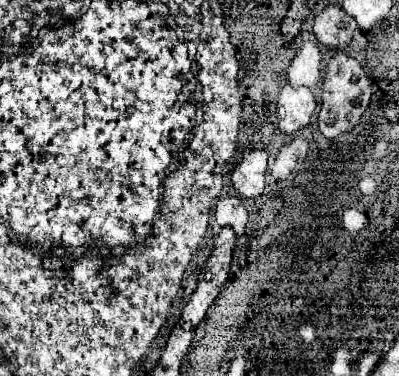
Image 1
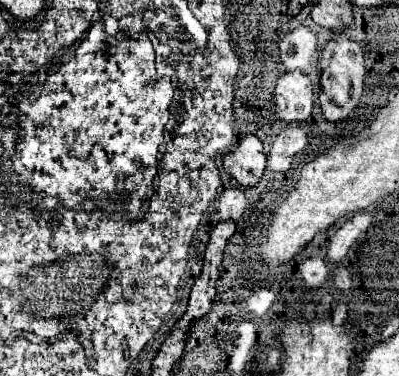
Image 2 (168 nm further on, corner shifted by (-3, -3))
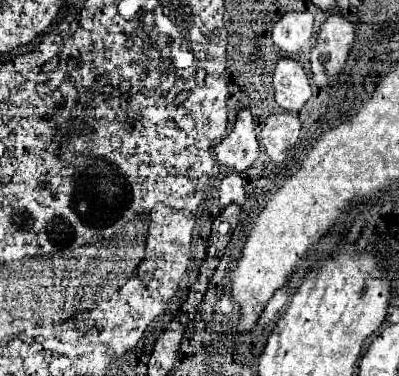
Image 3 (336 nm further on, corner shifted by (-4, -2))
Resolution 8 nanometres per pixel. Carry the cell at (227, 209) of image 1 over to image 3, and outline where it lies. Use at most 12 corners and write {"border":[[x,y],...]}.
{"border":[[228,174],[220,184],[220,204],[244,204],[244,180]]}

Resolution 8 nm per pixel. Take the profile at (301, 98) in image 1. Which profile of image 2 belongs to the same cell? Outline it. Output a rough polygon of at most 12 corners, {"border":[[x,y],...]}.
{"border":[[303,71],[283,73],[275,87],[277,115],[305,121],[313,87]]}

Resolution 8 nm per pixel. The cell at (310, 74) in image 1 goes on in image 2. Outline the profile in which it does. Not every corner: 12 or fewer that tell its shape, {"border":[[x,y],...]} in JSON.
{"border":[[297,27],[279,41],[287,71],[309,71],[317,37]]}

